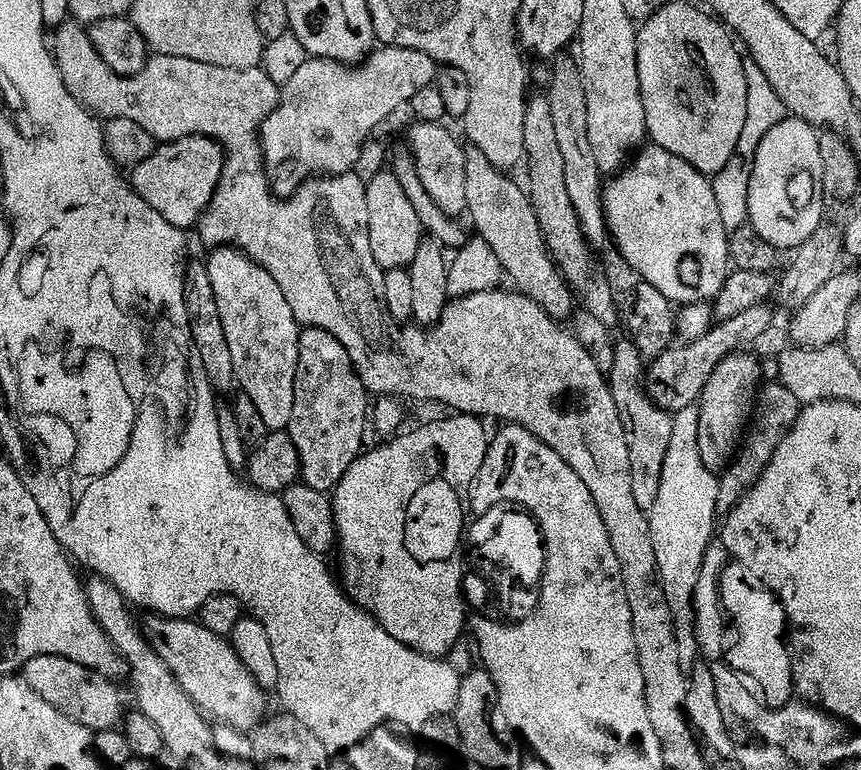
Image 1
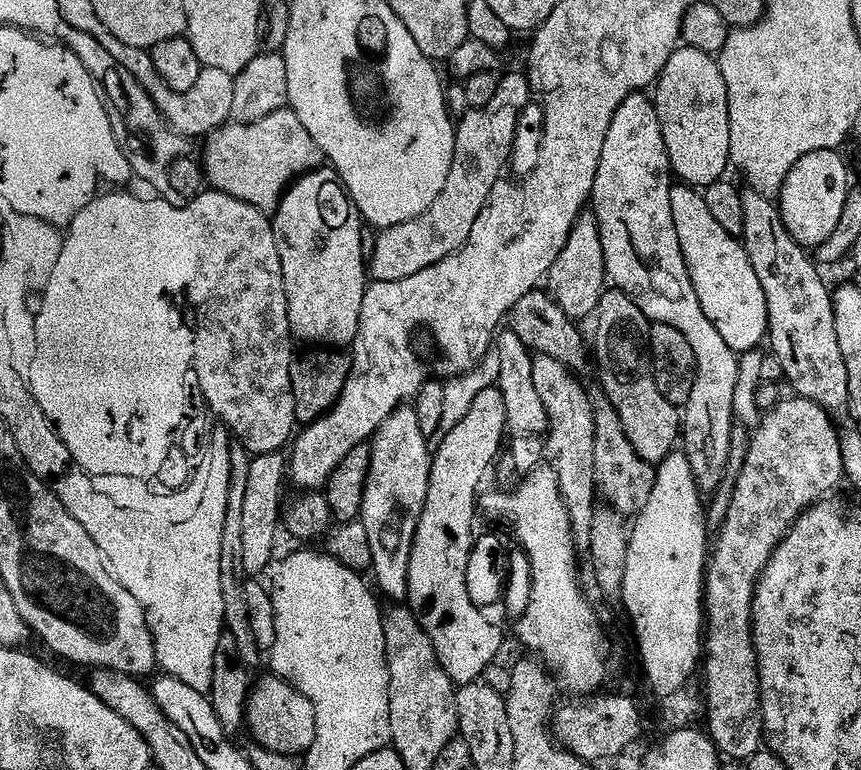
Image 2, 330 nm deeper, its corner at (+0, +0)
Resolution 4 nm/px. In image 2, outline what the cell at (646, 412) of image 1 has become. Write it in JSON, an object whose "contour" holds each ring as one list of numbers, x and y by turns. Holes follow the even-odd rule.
{"contour":[[619,290,605,291,600,297,600,305,597,306,594,316,596,320,596,352,594,348,594,364,600,367,600,384,603,395,614,406,618,418,624,427,626,438,630,446,646,461,646,463,658,466,667,456,671,456,682,436,681,413,662,394,656,385,656,379,652,376,652,357,648,346,648,329,650,321,648,317,638,310,634,301]]}

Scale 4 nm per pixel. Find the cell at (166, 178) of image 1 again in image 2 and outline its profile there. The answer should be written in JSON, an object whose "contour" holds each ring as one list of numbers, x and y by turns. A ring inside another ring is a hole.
{"contour":[[288,106,278,112,272,112,266,118,255,120,253,124,229,122,211,133,206,143,208,149,204,152,204,158,202,157,202,165,207,183,215,191,230,194,265,214,275,213,280,205,280,197,288,191,290,185,307,172,315,172,326,160,320,152,320,147,314,142,314,138,310,138,306,126,302,126,302,118,298,118,298,114,294,114]]}

